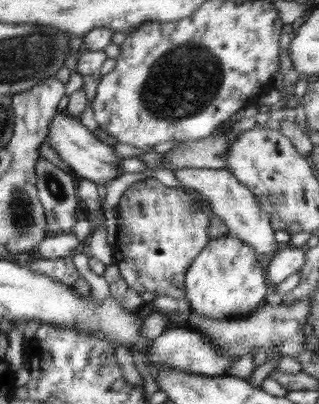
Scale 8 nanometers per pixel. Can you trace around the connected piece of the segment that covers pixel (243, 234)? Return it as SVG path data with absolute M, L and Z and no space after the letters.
M189 167L174 172L177 181L183 183L185 188L196 190L207 198L211 211L223 220L229 233L252 246L261 260L263 257L271 258L271 255L280 249L281 245L275 242L275 230L271 226L269 214L261 210L253 193L239 183L228 170Z

